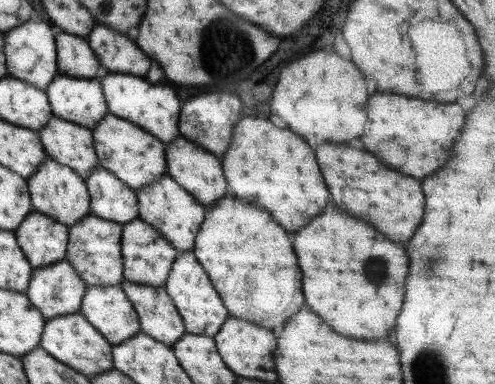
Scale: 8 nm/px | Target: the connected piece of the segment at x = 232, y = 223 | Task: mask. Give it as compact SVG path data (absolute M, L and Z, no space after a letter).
M220 199L218 205L204 215L191 252L204 267L232 318L278 329L278 325L284 325L304 303L292 243L266 211L258 211L236 199Z

